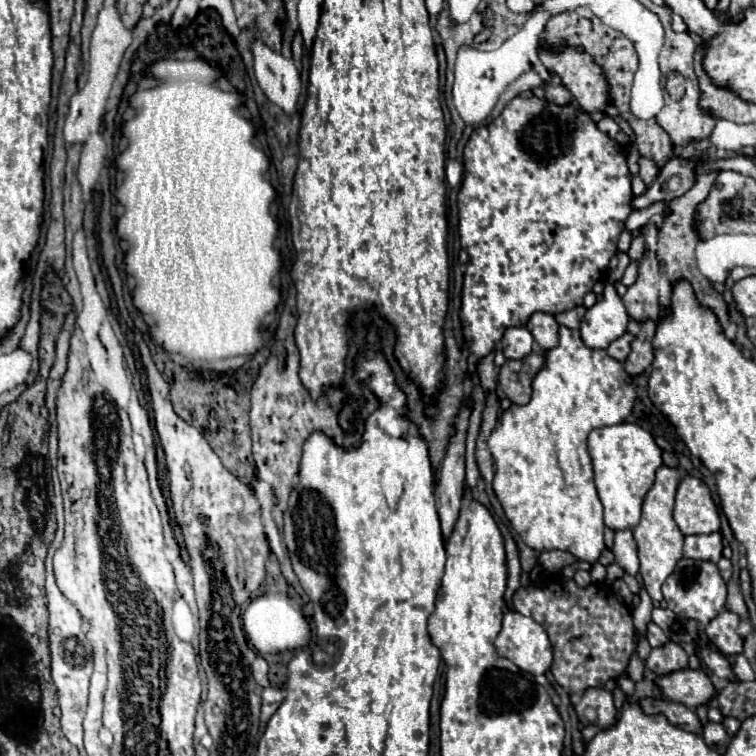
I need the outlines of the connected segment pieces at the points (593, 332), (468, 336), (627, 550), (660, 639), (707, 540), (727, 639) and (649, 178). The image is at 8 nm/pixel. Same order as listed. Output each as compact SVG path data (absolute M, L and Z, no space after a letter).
M614 282L604 284L602 300L586 310L580 326L582 340L588 348L608 348L610 342L620 338L628 326L628 312L616 294Z
M516 96L512 102L506 104L502 114L494 118L490 124L474 128L474 134L470 136L466 148L464 148L464 180L462 188L458 194L458 210L460 210L460 244L468 252L470 260L464 272L464 288L462 288L462 308L460 308L460 318L462 318L462 332L464 332L464 348L468 352L468 378L476 372L480 360L490 354L500 342L502 334L506 328L512 326L526 326L528 318L534 312L548 312L548 314L560 314L566 310L576 308L582 304L584 294L592 290L592 286L600 280L606 278L606 270L610 264L610 258L616 254L616 242L620 232L624 230L626 218L632 212L632 174L626 164L626 152L624 148L612 140L606 132L602 132L596 122L590 118L588 112L584 112L580 106L574 102L566 106L558 106L548 100L540 100L536 96L522 98Z
M616 530L612 552L614 552L616 564L620 564L628 574L636 576L639 573L638 548L636 548L632 530Z
M650 622L650 624L648 624L648 632L646 632L646 636L648 636L648 642L650 642L650 646L652 646L652 648L664 646L664 644L668 642L666 634L664 634L664 632L654 624L654 622Z
M712 532L704 536L686 536L684 556L692 560L718 562L722 558L722 534Z
M722 610L706 628L706 636L712 644L718 646L718 650L722 650L722 654L726 656L736 656L742 652L744 646L744 638L738 634L738 624L740 618L734 612Z
M640 158L638 164L640 164L640 178L644 180L646 186L650 186L654 182L654 178L660 174L660 166L648 158Z

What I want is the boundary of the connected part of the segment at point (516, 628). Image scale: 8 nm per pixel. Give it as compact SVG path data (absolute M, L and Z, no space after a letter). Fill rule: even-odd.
M516 611L504 614L502 630L494 642L498 652L530 674L546 674L554 652L546 630Z

